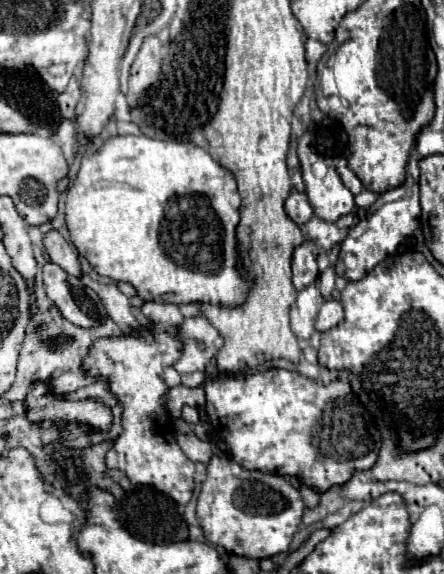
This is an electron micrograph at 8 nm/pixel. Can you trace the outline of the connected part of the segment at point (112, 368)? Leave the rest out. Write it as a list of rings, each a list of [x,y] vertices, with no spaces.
[[[144,302],[142,312],[154,322],[154,330],[138,336],[98,340],[84,360],[84,368],[106,378],[112,394],[116,394],[124,406],[124,432],[118,436],[114,448],[106,454],[108,468],[122,470],[132,482],[154,486],[184,506],[190,502],[194,490],[194,462],[190,462],[176,444],[172,418],[162,406],[162,398],[168,388],[160,378],[162,370],[180,358],[178,330],[184,316],[176,304],[156,302]]]

